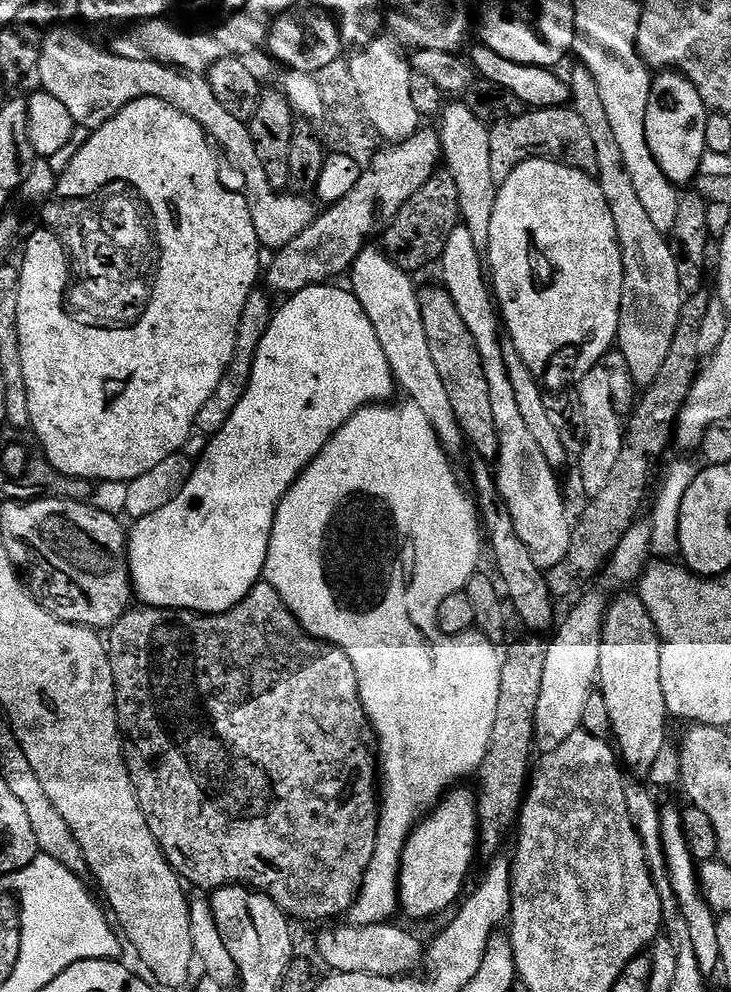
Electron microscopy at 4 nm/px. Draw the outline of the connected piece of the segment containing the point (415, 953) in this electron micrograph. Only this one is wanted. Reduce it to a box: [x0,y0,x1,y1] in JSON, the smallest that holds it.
[316,923,426,976]

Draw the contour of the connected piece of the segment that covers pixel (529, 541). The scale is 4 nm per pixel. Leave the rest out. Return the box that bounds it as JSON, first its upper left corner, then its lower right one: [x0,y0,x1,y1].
[438,226,574,568]

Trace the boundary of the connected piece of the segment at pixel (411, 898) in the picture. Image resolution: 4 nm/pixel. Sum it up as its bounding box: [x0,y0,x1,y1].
[400,786,478,920]

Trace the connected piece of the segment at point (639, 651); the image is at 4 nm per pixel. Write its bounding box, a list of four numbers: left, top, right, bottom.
[598,595,670,773]

